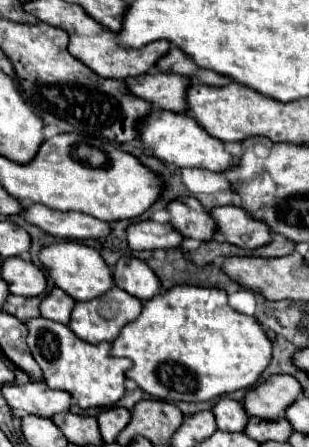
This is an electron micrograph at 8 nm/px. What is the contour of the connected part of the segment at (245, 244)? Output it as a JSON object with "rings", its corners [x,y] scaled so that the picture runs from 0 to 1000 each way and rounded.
{"rings":[[[709,461],[683,470],[683,483],[702,497],[702,519],[741,541],[773,555],[838,555],[877,541],[877,515],[851,497],[819,492],[773,461]]]}

